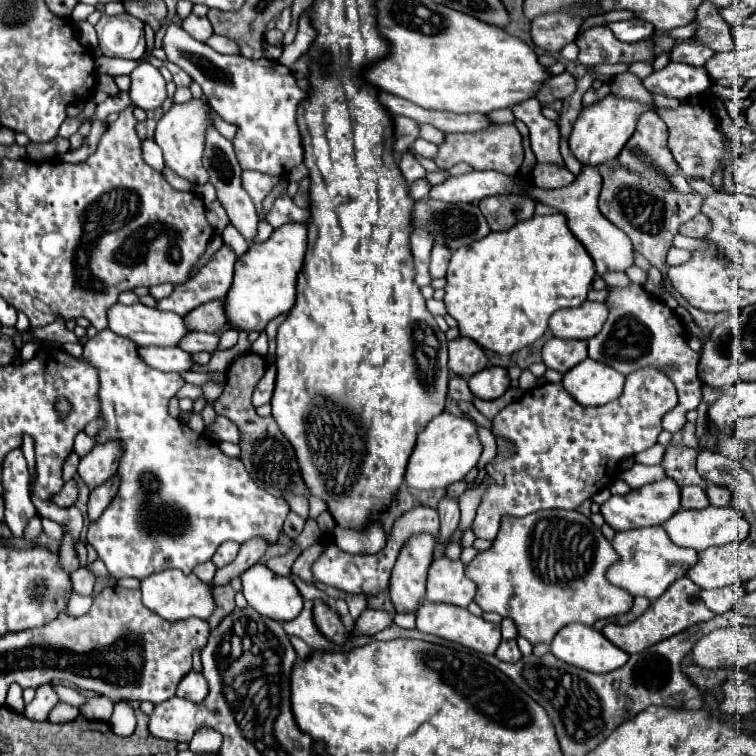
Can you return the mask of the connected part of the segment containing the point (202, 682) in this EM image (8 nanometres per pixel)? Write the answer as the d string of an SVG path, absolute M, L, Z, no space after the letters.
M195 670L185 674L185 678L181 678L181 682L177 686L177 696L187 698L191 702L203 702L207 694L209 694L207 680L203 678L201 672L195 672Z

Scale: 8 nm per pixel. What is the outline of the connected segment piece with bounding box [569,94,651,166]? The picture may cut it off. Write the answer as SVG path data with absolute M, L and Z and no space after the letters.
M607 96L601 102L583 108L581 116L577 118L573 132L569 136L569 148L573 152L573 156L583 164L583 166L599 166L605 162L611 162L619 156L621 148L625 146L625 142L633 136L635 126L637 126L637 118L639 114L643 114L645 110L651 110L645 104L633 102L633 100L621 100L615 96Z

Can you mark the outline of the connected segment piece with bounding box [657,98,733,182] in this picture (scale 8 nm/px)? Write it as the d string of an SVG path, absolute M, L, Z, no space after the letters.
M689 98L689 100L683 100L677 110L657 110L657 114L669 128L669 150L685 176L697 176L709 182L713 172L719 166L719 160L725 160L725 164L731 164L733 156L727 156L725 152L727 142L717 132L717 122L709 106L699 104L697 98Z

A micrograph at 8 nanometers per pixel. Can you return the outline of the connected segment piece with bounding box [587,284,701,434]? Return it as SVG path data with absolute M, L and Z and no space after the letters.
M629 284L623 288L607 288L607 308L609 316L603 330L589 338L589 358L615 368L621 374L631 374L643 366L659 366L677 386L679 404L663 416L663 430L675 434L685 426L685 414L695 410L701 402L701 382L697 378L699 354L687 344L687 334L679 318L663 306L653 294L645 292L639 284Z

